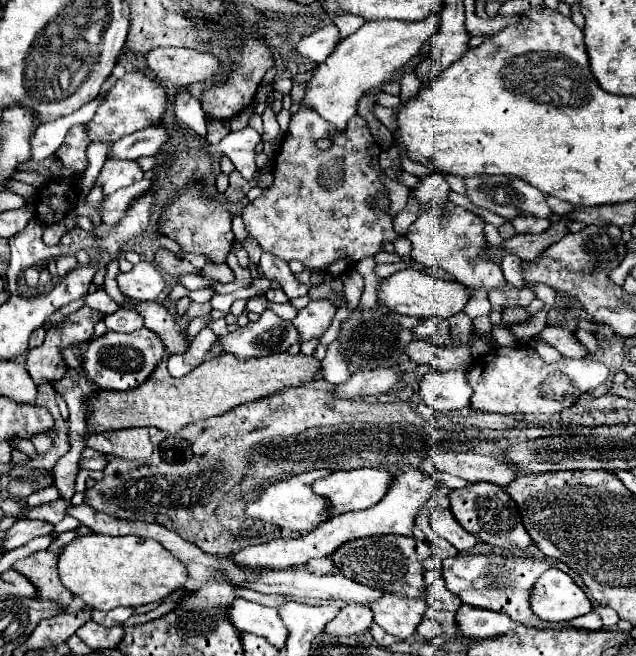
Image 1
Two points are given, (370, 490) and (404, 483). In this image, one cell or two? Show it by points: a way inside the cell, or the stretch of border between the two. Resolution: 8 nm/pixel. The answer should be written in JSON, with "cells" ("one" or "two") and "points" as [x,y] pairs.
{"cells":"two","points":[[334,514],[344,514],[350,511],[359,511],[373,507],[391,489],[395,474]]}

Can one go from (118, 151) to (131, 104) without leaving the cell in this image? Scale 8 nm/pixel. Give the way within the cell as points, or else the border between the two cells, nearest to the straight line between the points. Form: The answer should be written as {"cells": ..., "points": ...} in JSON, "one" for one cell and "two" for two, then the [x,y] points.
{"cells":"two","points":[[114,142],[123,139],[126,135],[131,135],[136,131],[140,131],[140,129],[145,129],[151,127],[152,125],[160,124]]}

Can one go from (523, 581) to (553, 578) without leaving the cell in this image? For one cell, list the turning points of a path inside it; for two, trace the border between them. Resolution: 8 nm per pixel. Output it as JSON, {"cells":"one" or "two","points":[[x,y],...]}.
{"cells":"two","points":[[551,567],[536,581],[532,589],[530,605],[532,611],[540,619],[554,622]]}

